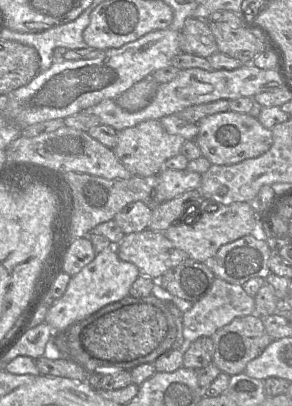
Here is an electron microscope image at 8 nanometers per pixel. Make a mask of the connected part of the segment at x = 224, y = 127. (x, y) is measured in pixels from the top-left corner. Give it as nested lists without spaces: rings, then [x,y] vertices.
[[[228,110],[206,116],[198,122],[195,142],[202,156],[214,165],[232,165],[246,159],[258,157],[267,152],[272,144],[272,130],[264,127],[258,118]]]

